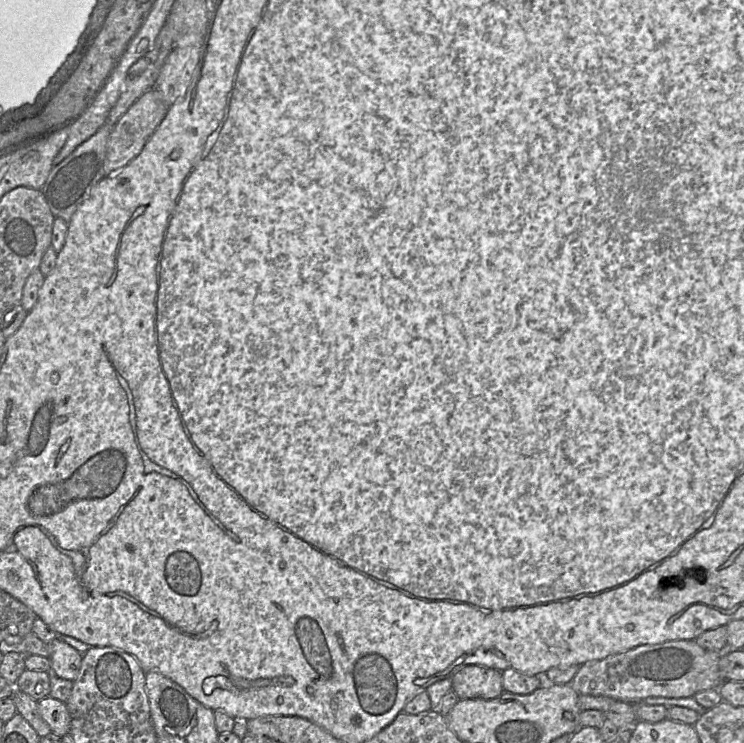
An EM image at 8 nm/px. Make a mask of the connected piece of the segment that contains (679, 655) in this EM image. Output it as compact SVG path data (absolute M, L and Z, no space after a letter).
M695 640L641 645L580 665L569 685L578 695L606 696L625 703L640 703L654 697L694 697L698 692L718 689L724 682L719 668L721 653L704 649Z

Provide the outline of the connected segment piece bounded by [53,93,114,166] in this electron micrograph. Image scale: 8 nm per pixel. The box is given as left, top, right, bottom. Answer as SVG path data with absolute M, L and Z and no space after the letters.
M102 93L87 113L69 128L69 136L64 147L54 158L54 166L66 159L78 146L91 138L106 123L113 106L107 100L106 94Z

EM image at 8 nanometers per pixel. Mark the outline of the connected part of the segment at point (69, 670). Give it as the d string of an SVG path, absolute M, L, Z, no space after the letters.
M55 638L48 644L51 652L50 672L59 678L74 681L79 673L83 654L59 638Z

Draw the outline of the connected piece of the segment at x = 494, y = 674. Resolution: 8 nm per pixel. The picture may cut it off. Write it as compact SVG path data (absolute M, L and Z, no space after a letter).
M466 665L452 677L452 691L459 699L493 699L503 693L502 672L480 665Z

